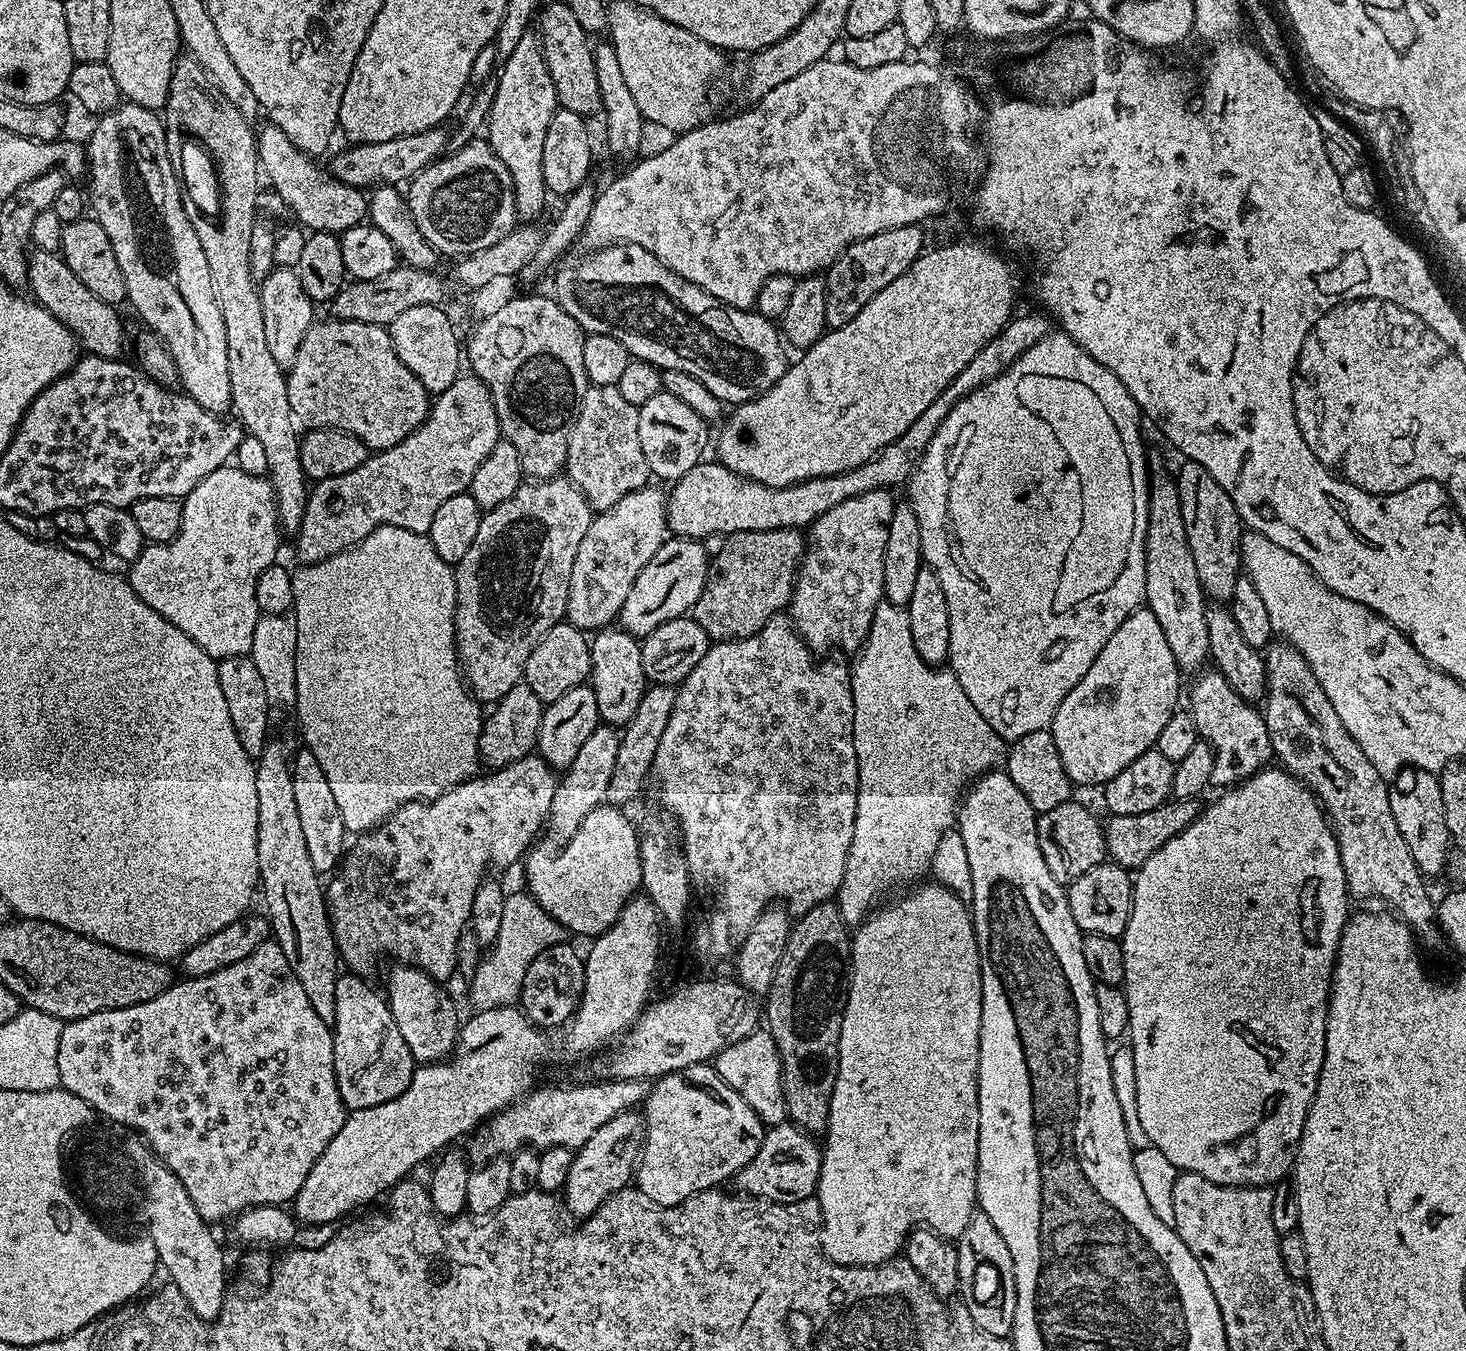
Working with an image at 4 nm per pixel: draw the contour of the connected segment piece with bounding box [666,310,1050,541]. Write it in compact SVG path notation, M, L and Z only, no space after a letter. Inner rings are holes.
M1035 311L1028 312L1025 316L1013 315L1008 325L993 340L986 342L986 346L982 346L982 350L978 350L978 354L974 354L970 362L966 362L966 370L962 370L962 374L958 374L958 378L954 378L950 386L946 386L946 390L942 390L942 394L938 394L938 398L934 398L934 402L930 402L930 406L926 406L926 410L918 414L914 426L910 426L906 434L878 450L874 458L862 462L862 466L838 474L810 478L785 488L775 488L747 480L719 462L694 465L674 481L671 485L672 493L667 493L668 532L676 538L703 541L704 536L715 532L731 534L779 528L804 530L822 514L826 514L826 510L838 506L838 502L846 502L878 488L892 490L895 489L895 484L907 485L912 479L912 473L920 465L920 459L926 454L926 446L930 446L930 438L938 434L938 426L942 426L946 414L950 414L953 406L983 384L989 384L994 378L1001 376L1019 356L1030 350L1030 346L1049 335L1049 317L1043 311Z

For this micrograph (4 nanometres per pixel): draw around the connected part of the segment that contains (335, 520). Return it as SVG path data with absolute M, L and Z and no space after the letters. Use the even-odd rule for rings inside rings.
M471 374L457 376L456 381L445 392L435 397L429 407L428 418L422 422L422 426L402 438L398 446L369 455L367 462L358 470L350 470L350 474L338 474L334 478L318 480L311 485L300 530L294 536L296 552L300 555L299 563L320 564L326 558L360 544L371 532L384 524L402 526L402 530L414 530L427 536L430 522L434 522L434 513L441 508L442 502L454 498L454 494L462 494L471 489L474 470L478 470L478 466L486 462L486 454L490 454L490 450L494 450L501 439L498 414L488 385Z

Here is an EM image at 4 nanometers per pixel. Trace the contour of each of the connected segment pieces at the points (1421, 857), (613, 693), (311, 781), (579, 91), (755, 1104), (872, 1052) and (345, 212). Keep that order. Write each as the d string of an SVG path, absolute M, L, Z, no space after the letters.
M1403 768L1397 776L1391 777L1388 785L1390 811L1394 813L1394 822L1398 822L1398 834L1406 838L1410 854L1425 877L1436 876L1445 871L1450 860L1450 837L1446 830L1444 811L1442 810L1442 786L1437 773L1421 768Z
M609 626L599 629L591 637L590 643L592 646L590 686L594 690L594 698L598 698L600 719L608 726L628 724L630 718L634 718L634 710L638 710L638 702L642 702L642 694L646 687L640 640L619 626Z
M306 747L291 757L292 781L294 782L294 799L298 806L298 819L302 826L302 835L306 838L306 851L310 853L310 862L314 870L321 874L332 874L339 869L345 855L346 829L342 822L342 813L338 811L338 801L330 790L330 782L318 758Z
M567 2L543 5L538 16L538 35L540 49L544 51L544 61L548 63L550 78L554 78L554 90L559 107L574 110L574 114L585 118L599 113L602 108L602 97L598 78L596 77L596 63L592 57L593 45L588 44L590 34L578 26L578 18L574 18L574 10L570 10Z
M757 1027L746 1039L738 1040L723 1048L716 1055L714 1067L722 1082L726 1082L726 1086L730 1086L743 1098L746 1106L750 1106L750 1110L758 1114L758 1118L765 1126L783 1124L788 1120L782 1086L782 1062L778 1046L768 1033L767 1027Z
M929 882L929 884L924 884L924 885L923 885L923 884L924 884L924 883L921 883L921 884L920 884L920 885L919 885L919 886L916 886L916 887L920 887L920 886L921 886L921 888L916 888L916 889L914 889L914 890L913 890L913 892L908 892L908 893L906 893L906 894L905 894L905 896L900 896L900 897L898 897L898 898L897 898L897 900L892 900L892 901L890 901L890 902L889 902L889 904L888 904L888 905L886 905L886 904L887 904L887 903L885 903L885 904L884 904L884 905L883 905L883 906L880 906L880 907L877 907L877 908L876 908L876 909L875 909L875 910L873 910L873 911L871 911L871 912L869 912L869 913L868 913L868 915L867 915L867 917L866 917L866 918L865 918L865 919L863 919L863 920L861 920L861 921L860 921L860 923L859 923L859 924L857 924L857 925L855 925L855 928L854 928L854 931L853 931L853 932L852 932L852 933L851 933L851 936L850 936L850 979L849 979L849 980L848 980L848 981L847 981L847 984L846 984L846 995L845 995L845 997L844 997L844 1013L843 1013L843 1014L842 1014L842 1034L841 1034L841 1035L840 1035L840 1041L839 1041L839 1042L838 1042L838 1074L837 1074L837 1075L836 1075L836 1081L835 1081L835 1082L834 1082L834 1094L833 1094L833 1095L832 1095L832 1097L831 1097L831 1098L830 1098L830 1114L829 1114L829 1115L828 1115L828 1127L827 1127L827 1129L826 1129L826 1135L825 1135L825 1136L824 1136L824 1137L823 1137L823 1139L824 1139L824 1138L825 1138L825 1140L822 1140L822 1170L821 1170L821 1171L820 1171L820 1184L819 1184L819 1185L818 1185L818 1187L816 1187L816 1196L817 1196L817 1197L818 1197L818 1203L819 1203L819 1206L820 1206L820 1215L819 1215L819 1219L820 1219L820 1220L821 1220L821 1221L822 1221L822 1224L823 1224L823 1220L824 1220L824 1245L822 1245L822 1251L823 1251L823 1253L824 1253L824 1255L825 1255L825 1256L827 1256L827 1257L828 1257L828 1259L830 1259L830 1260L833 1260L833 1261L834 1261L834 1262L835 1262L835 1264L843 1264L843 1265L845 1265L845 1266L875 1266L875 1265L877 1265L877 1264L884 1264L884 1263L885 1263L885 1262L887 1262L887 1260L891 1260L891 1259L893 1259L893 1257L895 1257L895 1256L896 1256L896 1255L897 1255L897 1253L899 1253L899 1252L900 1252L900 1251L901 1251L901 1249L903 1249L903 1246L904 1246L904 1241L905 1241L905 1239L906 1239L906 1237L907 1237L907 1235L908 1235L908 1233L909 1233L909 1232L911 1232L911 1231L912 1231L912 1229L913 1229L913 1228L915 1228L915 1227L917 1227L917 1226L923 1226L923 1227L925 1227L925 1228L930 1228L930 1229L932 1229L932 1231L933 1231L933 1232L936 1232L936 1233L938 1233L938 1235L939 1235L939 1236L946 1236L946 1237L949 1237L949 1238L960 1238L960 1237L963 1237L963 1235L964 1235L964 1231L965 1231L965 1230L966 1230L966 1226L967 1226L967 1225L968 1225L968 1223L969 1223L969 1222L970 1222L970 1218L971 1218L971 1217L972 1217L972 1213L973 1213L973 1212L975 1212L975 1211L977 1211L977 1208L978 1208L978 1201L977 1201L977 1198L976 1198L976 1163L977 1163L977 1162L978 1162L978 1058L979 1058L979 1057L980 1057L980 1027L981 1027L981 1026L982 1026L982 970L981 970L981 969L980 969L980 955L979 955L979 954L978 954L978 942L977 942L977 941L976 941L976 935L975 935L975 934L974 934L974 926L973 926L973 925L972 925L972 913L971 913L971 911L970 911L970 908L969 908L969 905L968 905L968 904L967 904L967 903L965 903L965 901L963 901L963 900L961 900L961 899L960 899L960 897L958 897L958 896L955 896L955 894L954 894L954 893L952 893L952 891L950 891L950 889L948 889L948 888L944 888L944 887L943 887L943 886L941 886L941 884L937 884L937 883L935 883L935 882Z
M267 122L261 123L262 126L256 132L257 154L260 158L260 167L266 180L272 183L274 191L280 195L280 200L297 216L299 223L305 229L312 232L334 232L342 233L350 226L365 223L368 214L368 196L361 189L354 186L346 186L341 180L335 176L324 172L319 168L317 161L311 156L307 156L302 150L298 150L294 146L294 142L290 142L290 138L286 138L286 134L282 134L282 130L278 130L278 126Z

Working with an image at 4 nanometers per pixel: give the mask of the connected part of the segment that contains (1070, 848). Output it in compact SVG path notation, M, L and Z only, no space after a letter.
M1078 800L1062 802L1062 806L1054 806L1054 810L1039 813L1036 818L1042 858L1046 858L1046 867L1052 877L1065 886L1082 878L1086 870L1094 870L1094 866L1105 863L1108 850L1108 843L1104 841L1105 825Z

